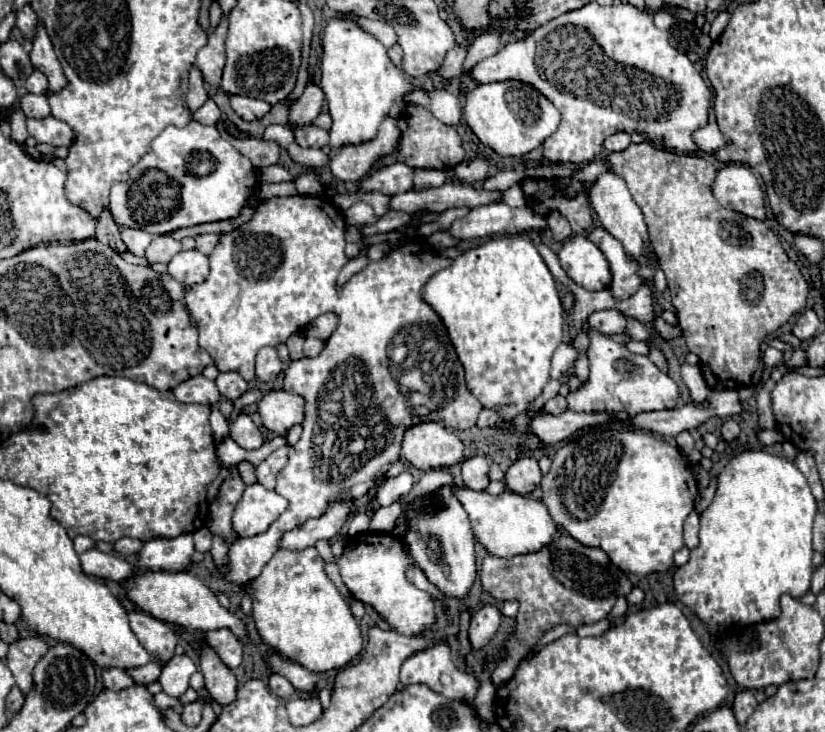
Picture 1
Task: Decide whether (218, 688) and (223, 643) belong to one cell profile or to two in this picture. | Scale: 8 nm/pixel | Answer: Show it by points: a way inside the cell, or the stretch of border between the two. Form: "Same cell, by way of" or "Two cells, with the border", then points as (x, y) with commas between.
Two cells, with the border (204, 641), (208, 642), (210, 644), (210, 647), (213, 647), (216, 650), (218, 657), (220, 657), (220, 659), (231, 670), (236, 671)

